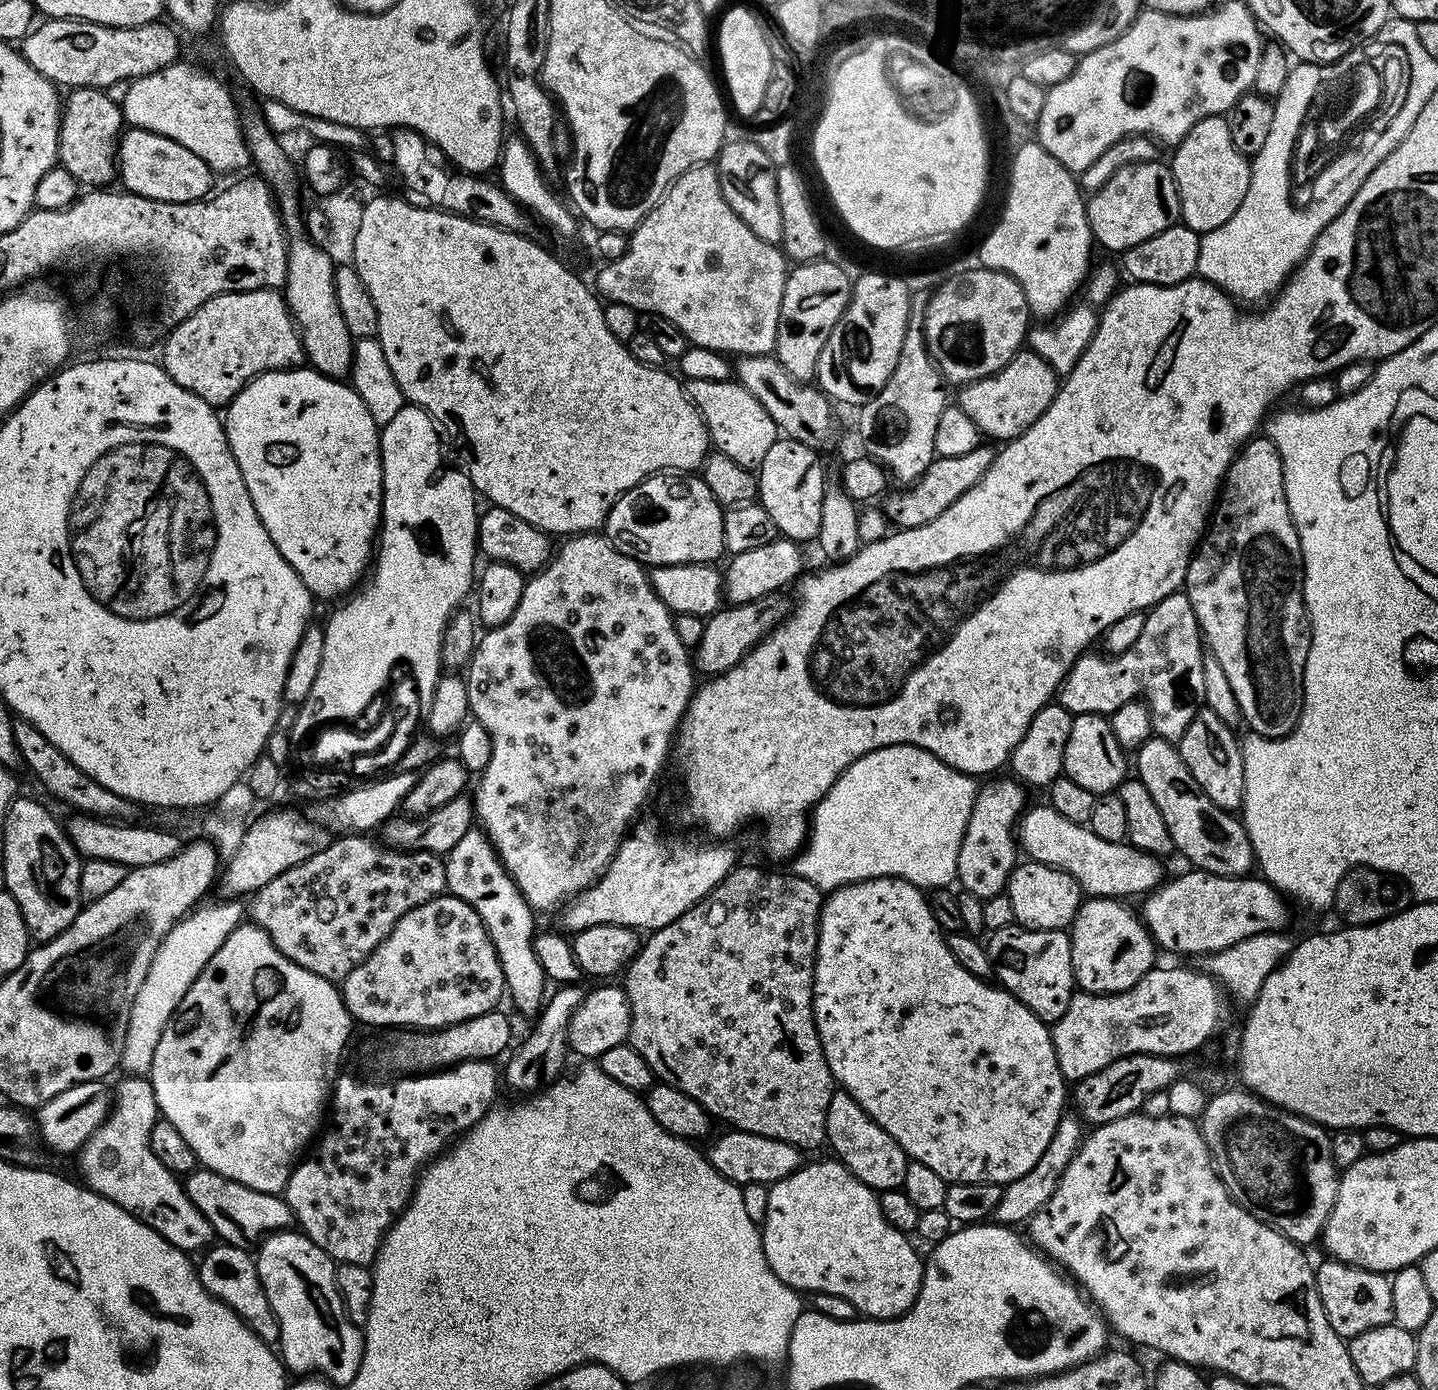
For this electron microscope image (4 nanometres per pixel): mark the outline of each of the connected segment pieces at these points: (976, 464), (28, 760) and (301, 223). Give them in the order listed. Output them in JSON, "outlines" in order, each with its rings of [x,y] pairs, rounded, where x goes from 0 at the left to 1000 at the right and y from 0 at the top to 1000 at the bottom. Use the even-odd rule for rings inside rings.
{"outlines":[[[[682,318],[677,324],[675,324],[675,327],[652,328],[646,337],[634,350],[629,350],[623,353],[626,354],[618,353],[614,358],[615,373],[624,381],[638,380],[652,373],[652,370],[655,370],[655,367],[663,364],[663,361],[666,361],[666,358],[669,358],[669,355],[672,355],[672,353],[675,353],[675,350],[677,350],[683,345],[686,338],[690,335],[691,327],[691,323],[687,323],[686,319]]],[[[11,517],[9,517],[8,522],[10,522],[10,534],[14,540],[16,552],[19,552],[25,558],[26,563],[35,572],[50,581],[50,583],[54,586],[75,590],[81,588],[89,591],[94,591],[97,588],[95,586],[99,584],[98,579],[79,571],[79,568],[74,568],[74,565],[71,565],[71,563],[65,563],[65,560],[63,560],[63,557],[57,557],[57,554],[54,554],[54,551],[51,551],[51,548],[49,548],[49,545],[46,545],[46,542],[43,542],[40,540],[40,537],[38,537],[38,534],[35,534],[35,531],[32,531],[32,528],[24,525],[24,522],[21,522],[21,519]]],[[[172,84],[169,90],[170,102],[172,106],[175,117],[178,118],[177,123],[189,137],[195,158],[199,168],[200,177],[200,191],[196,212],[206,237],[209,238],[209,245],[211,250],[213,261],[225,271],[239,272],[245,266],[245,243],[241,237],[241,231],[235,224],[235,214],[232,212],[232,197],[234,191],[231,190],[231,184],[213,166],[213,158],[209,155],[209,135],[210,129],[207,121],[200,116],[200,109],[195,104],[195,99],[184,86],[179,84]],[[195,100],[195,101],[194,101]]]]}

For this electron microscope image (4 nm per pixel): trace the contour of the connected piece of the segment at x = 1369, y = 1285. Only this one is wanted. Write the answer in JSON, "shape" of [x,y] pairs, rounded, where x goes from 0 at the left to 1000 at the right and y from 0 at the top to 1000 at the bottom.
{"shape":[[[921,906],[919,912],[914,913],[915,927],[919,934],[922,948],[928,954],[933,963],[939,963],[953,955],[968,952],[968,937],[967,937],[967,920],[962,915],[953,915],[939,909],[933,909],[930,906]]]}

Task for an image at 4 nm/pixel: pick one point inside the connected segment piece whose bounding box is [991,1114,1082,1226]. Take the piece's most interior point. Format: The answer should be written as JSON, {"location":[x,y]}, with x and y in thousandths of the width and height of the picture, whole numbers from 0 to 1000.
{"location":[711,861]}

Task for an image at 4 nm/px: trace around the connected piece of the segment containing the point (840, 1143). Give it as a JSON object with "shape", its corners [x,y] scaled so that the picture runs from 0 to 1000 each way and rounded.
{"shape":[[[579,785],[577,799],[574,799],[573,819],[575,825],[579,825],[578,831],[607,858],[614,859],[627,855],[627,847],[630,846],[632,836],[631,830],[622,819],[619,819],[619,816],[616,816],[616,813],[613,813],[613,810],[611,810],[611,807],[608,807],[608,804],[605,804],[605,801],[602,801],[602,799],[599,799],[599,796],[597,796],[597,793],[594,793],[590,786]]]}

